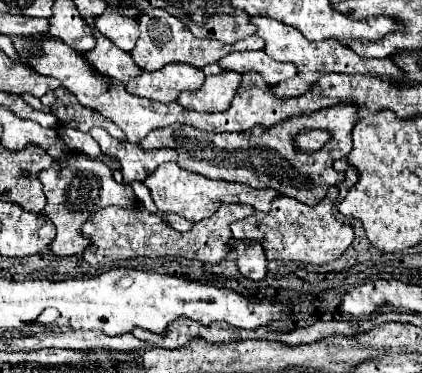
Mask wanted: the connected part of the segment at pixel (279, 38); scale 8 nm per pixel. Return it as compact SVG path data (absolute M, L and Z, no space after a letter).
M249 17L249 21L253 25L257 25L257 35L265 41L265 53L269 57L273 57L275 61L289 61L293 65L297 65L299 69L299 77L293 77L293 79L287 79L279 85L273 87L273 93L279 97L279 99L285 99L285 97L297 97L297 95L303 95L307 91L307 85L311 87L317 79L321 79L325 73L331 73L331 71L345 71L345 73L367 73L367 75L377 75L377 77L393 77L393 79L401 79L401 69L389 59L365 59L365 57L359 57L353 49L347 49L347 45L339 43L339 41L307 41L303 35L297 33L297 29L291 29L291 25L283 25L271 17Z

